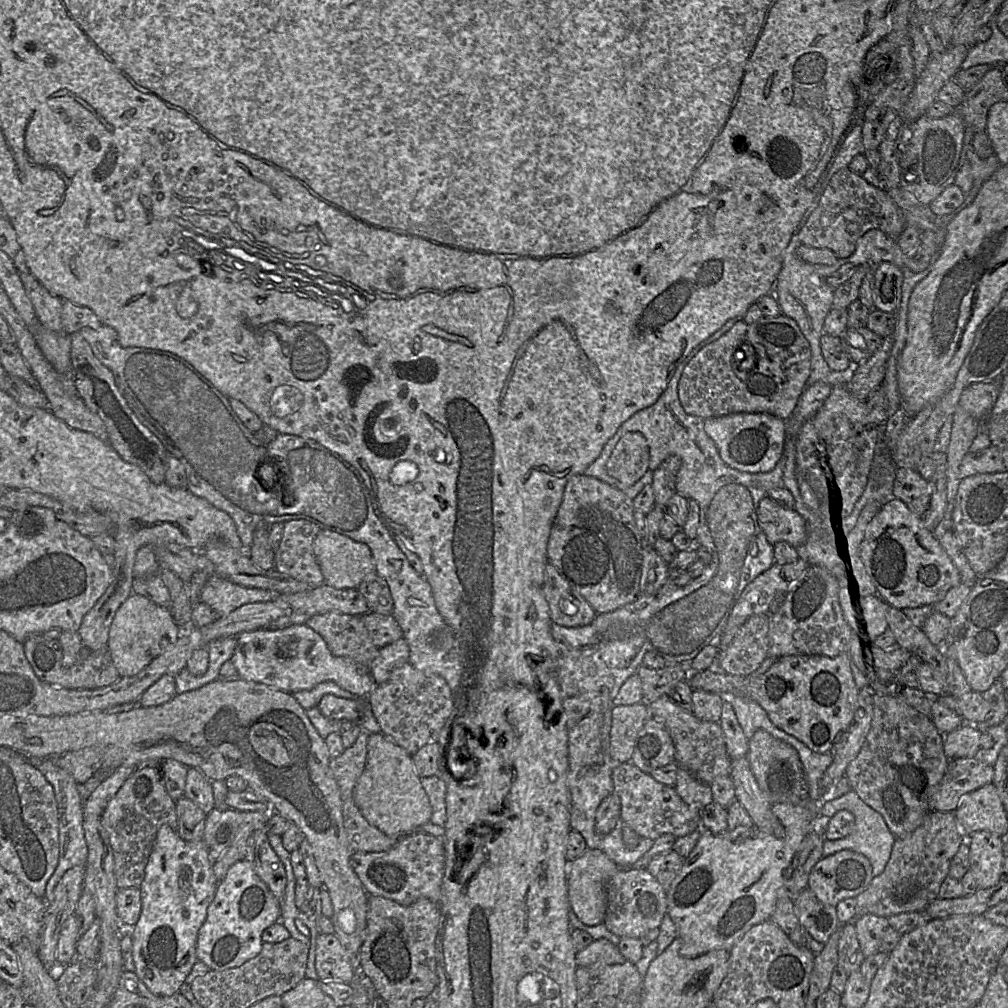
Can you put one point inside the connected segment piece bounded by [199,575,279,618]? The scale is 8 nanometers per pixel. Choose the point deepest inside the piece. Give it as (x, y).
(224, 596)

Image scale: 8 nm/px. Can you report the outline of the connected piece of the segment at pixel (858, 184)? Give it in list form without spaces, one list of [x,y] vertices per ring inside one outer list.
[[[843,168],[835,172],[823,189],[818,204],[797,232],[802,245],[827,248],[838,258],[851,256],[857,240],[867,231],[878,229],[897,239],[906,227],[903,213],[884,188],[868,183],[862,175]]]

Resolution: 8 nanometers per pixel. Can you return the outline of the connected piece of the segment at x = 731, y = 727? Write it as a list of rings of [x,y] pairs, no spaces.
[[[729,702],[723,703],[719,724],[723,730],[727,753],[730,759],[734,761],[747,757],[748,739],[745,737]]]

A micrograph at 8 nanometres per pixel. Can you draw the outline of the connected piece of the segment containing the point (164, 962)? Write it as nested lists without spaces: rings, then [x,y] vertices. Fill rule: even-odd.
[[[169,825],[159,828],[139,887],[141,914],[132,931],[134,971],[155,995],[170,996],[178,992],[198,961],[198,931],[207,917],[218,883],[213,864],[203,840],[185,841]]]

